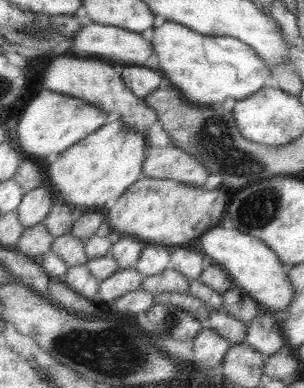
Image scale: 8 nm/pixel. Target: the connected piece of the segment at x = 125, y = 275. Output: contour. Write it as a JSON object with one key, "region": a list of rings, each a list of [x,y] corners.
{"region":[[[135,268],[117,270],[110,278],[99,281],[93,301],[112,305],[117,298],[140,290],[142,281],[142,276]]]}

